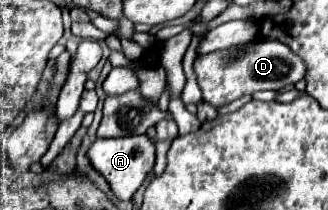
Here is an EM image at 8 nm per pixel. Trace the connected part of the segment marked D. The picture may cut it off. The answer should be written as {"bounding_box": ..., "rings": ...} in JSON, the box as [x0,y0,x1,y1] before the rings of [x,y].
{"bounding_box":[193,39,305,109],"rings":[[[259,39],[241,47],[229,47],[197,55],[193,71],[199,79],[203,101],[219,109],[243,95],[253,95],[265,89],[283,89],[289,83],[297,83],[305,75],[305,65],[285,43]]]}

